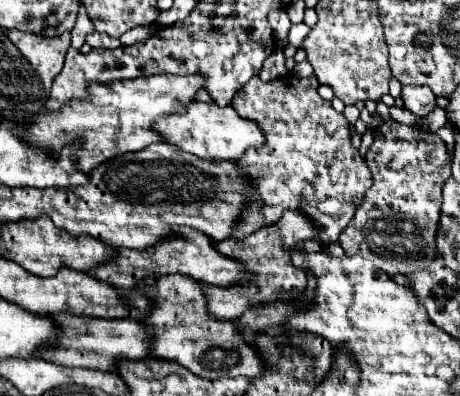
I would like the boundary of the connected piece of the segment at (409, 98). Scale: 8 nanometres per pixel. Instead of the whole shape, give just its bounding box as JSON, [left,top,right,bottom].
[402,87,436,117]

